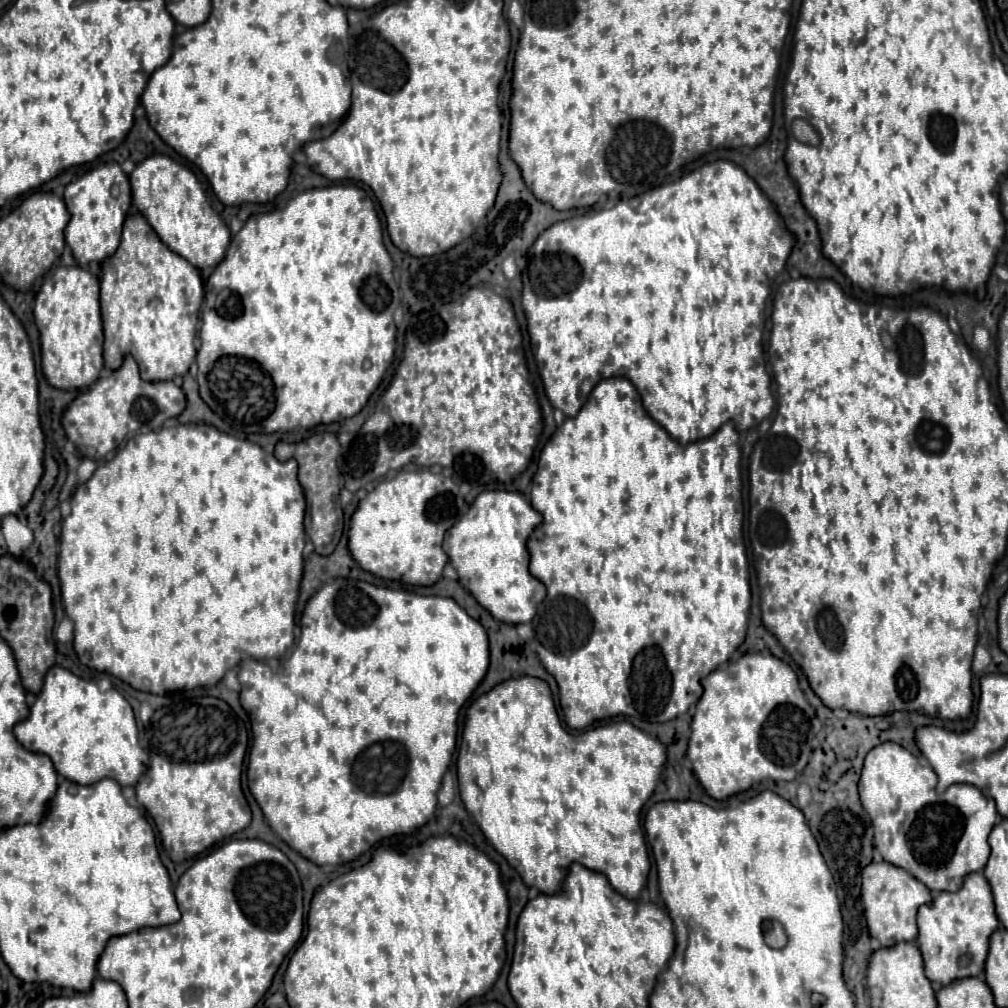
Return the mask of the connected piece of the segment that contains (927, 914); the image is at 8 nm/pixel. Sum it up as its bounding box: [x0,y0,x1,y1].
[918,872,998,986]

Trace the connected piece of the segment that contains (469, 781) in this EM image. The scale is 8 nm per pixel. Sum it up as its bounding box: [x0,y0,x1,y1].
[456,676,666,898]

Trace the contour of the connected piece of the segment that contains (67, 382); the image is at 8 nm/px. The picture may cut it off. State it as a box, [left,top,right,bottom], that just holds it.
[34,266,102,388]

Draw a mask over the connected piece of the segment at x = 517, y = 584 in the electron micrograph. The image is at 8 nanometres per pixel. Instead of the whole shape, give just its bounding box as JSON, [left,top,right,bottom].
[444,490,544,624]

